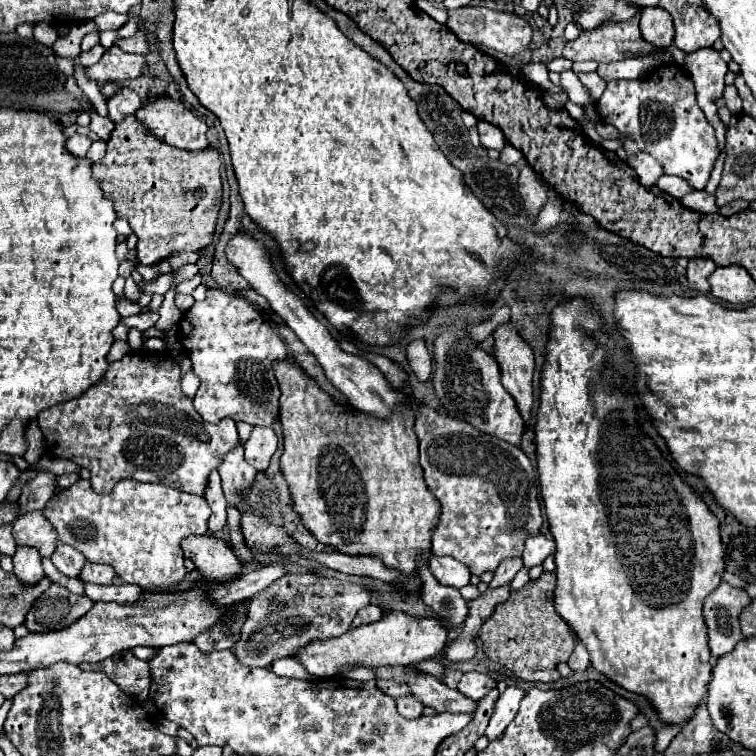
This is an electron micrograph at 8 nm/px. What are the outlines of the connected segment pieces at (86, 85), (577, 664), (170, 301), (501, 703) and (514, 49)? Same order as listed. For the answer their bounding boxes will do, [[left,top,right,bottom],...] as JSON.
[[74,65,108,116],[568,641,590,671],[154,287,180,331],[486,685,524,741],[446,7,532,55]]

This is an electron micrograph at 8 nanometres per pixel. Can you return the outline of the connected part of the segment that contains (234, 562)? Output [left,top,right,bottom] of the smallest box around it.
[184,535,242,581]

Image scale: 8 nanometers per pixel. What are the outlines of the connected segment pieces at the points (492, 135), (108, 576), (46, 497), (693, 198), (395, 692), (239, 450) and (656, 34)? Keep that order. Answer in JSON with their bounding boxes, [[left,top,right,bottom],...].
[[478,121,504,149],[80,561,114,585],[20,471,56,511],[680,191,718,213],[376,681,410,699],[218,443,256,507],[640,7,674,49]]

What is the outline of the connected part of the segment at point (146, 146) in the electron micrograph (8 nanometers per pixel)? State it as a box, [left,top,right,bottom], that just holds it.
[92,115,222,265]

